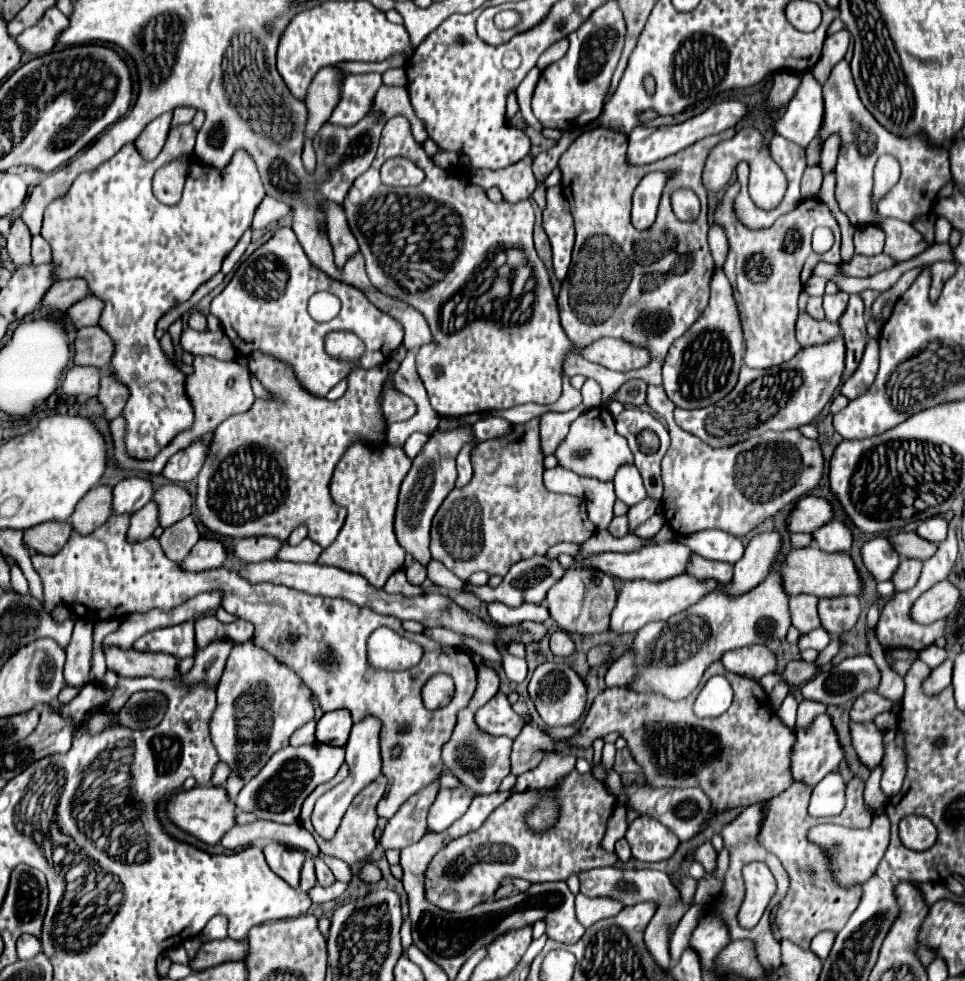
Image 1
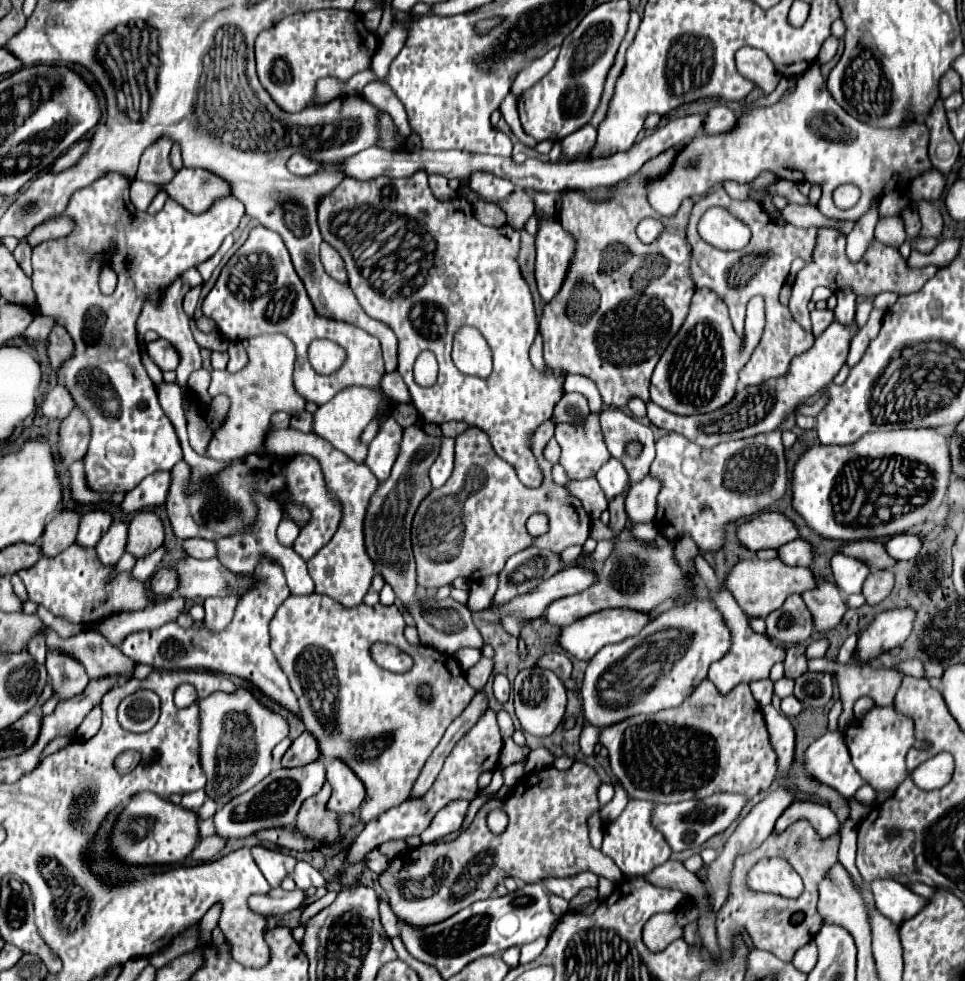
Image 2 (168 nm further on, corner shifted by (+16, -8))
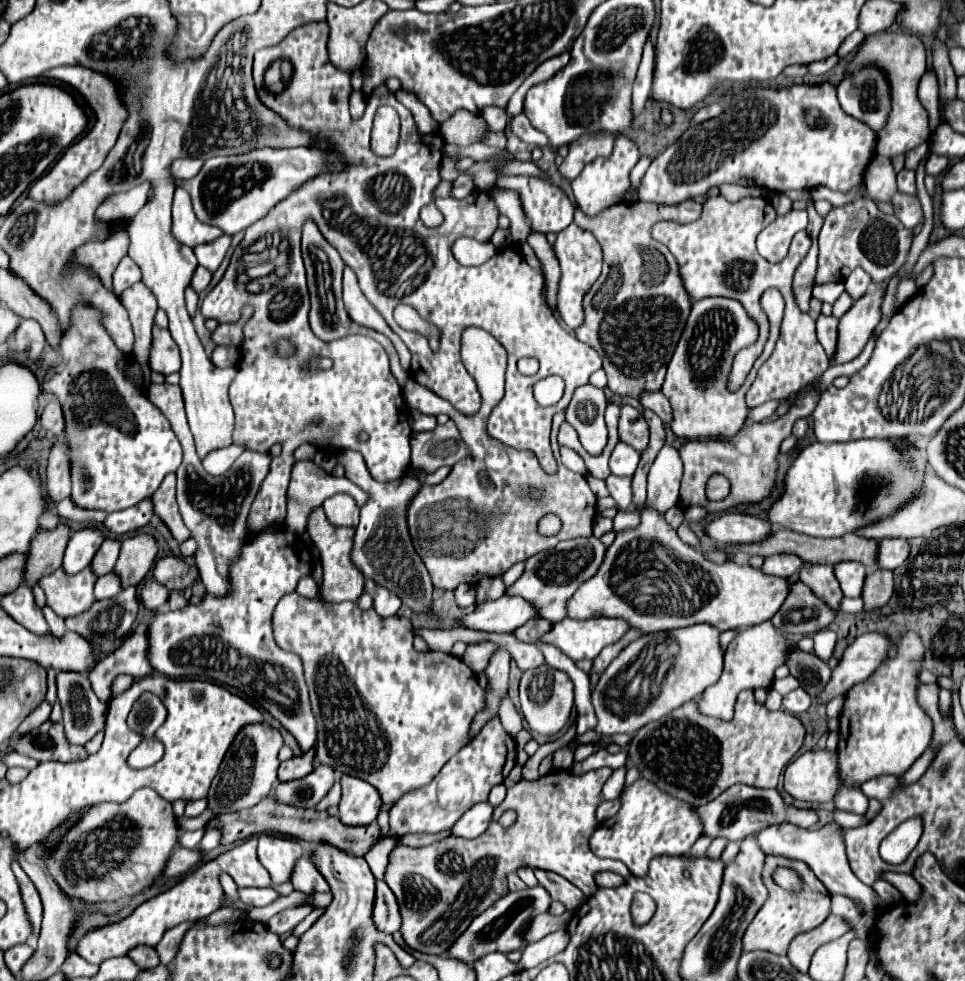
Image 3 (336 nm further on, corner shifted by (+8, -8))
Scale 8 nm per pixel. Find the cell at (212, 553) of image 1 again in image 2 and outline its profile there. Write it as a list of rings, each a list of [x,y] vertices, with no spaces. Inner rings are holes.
[[[162,567],[162,569],[158,569],[158,571],[154,573],[154,577],[152,577],[152,589],[154,589],[154,593],[160,595],[160,597],[172,595],[172,593],[176,591],[178,583],[180,583],[180,577],[176,575],[176,571],[174,571],[172,567]]]

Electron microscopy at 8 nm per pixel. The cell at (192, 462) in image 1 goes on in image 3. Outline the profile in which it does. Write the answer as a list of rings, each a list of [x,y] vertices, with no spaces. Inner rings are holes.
[[[150,499],[140,501],[140,505],[130,507],[128,511],[118,511],[118,513],[110,513],[104,519],[104,527],[108,531],[112,531],[114,535],[126,535],[132,531],[142,529],[152,517],[152,503]]]

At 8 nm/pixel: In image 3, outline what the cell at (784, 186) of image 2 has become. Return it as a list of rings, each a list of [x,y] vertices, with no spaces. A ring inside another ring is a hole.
[[[720,185],[720,195],[728,199],[730,203],[740,201],[744,197],[768,197],[770,193],[766,189],[754,189],[754,187],[742,187],[742,185]]]

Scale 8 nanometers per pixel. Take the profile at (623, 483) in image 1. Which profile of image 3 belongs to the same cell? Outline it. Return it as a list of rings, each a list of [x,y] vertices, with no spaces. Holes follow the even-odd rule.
[[[620,441],[612,451],[610,469],[614,475],[634,475],[638,461],[640,461],[640,453],[634,447]]]

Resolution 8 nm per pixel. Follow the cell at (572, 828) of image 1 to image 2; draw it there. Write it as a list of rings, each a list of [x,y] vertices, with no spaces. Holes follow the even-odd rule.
[[[574,763],[568,771],[548,767],[536,775],[524,775],[524,779],[516,785],[516,793],[512,793],[508,799],[486,803],[476,813],[472,825],[456,841],[422,845],[418,849],[408,849],[400,857],[392,859],[390,867],[380,875],[380,885],[388,895],[392,911],[398,915],[398,919],[404,919],[412,925],[438,923],[452,917],[456,911],[472,905],[474,901],[488,899],[494,893],[496,885],[506,877],[524,883],[542,883],[548,877],[572,877],[580,871],[592,871],[610,879],[612,883],[620,883],[624,879],[622,871],[608,855],[596,851],[588,839],[588,819],[600,811],[600,803],[596,797],[598,785],[600,777],[586,763]],[[494,809],[502,809],[508,815],[508,825],[500,835],[492,833],[486,823],[488,813]]]

